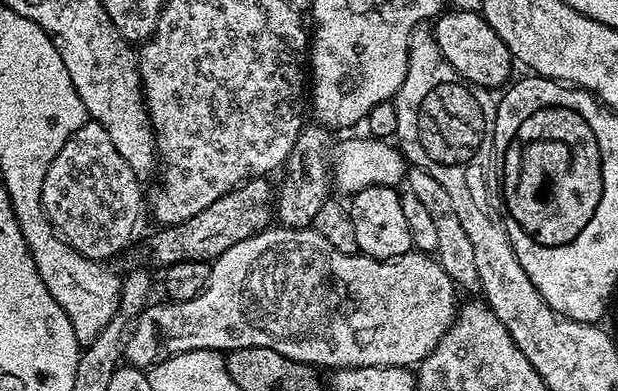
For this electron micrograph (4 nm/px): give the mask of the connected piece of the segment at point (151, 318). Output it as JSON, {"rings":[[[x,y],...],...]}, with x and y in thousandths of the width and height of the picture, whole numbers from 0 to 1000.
{"rings":[[[447,573],[432,588],[417,593],[405,604],[405,614],[392,614],[392,624],[379,624],[379,634],[366,634],[359,655],[353,655],[350,668],[341,673],[343,693],[340,716],[333,737],[314,767],[299,772],[280,772],[264,767],[254,783],[239,777],[223,806],[218,808],[206,847],[206,872],[201,877],[199,913],[206,934],[223,936],[228,941],[246,941],[254,928],[269,923],[270,916],[282,913],[291,903],[307,903],[316,895],[346,895],[367,900],[383,895],[385,890],[443,890],[456,910],[463,910],[477,926],[495,926],[506,941],[518,936],[652,936],[655,941],[678,939],[680,923],[715,870],[715,859],[731,836],[731,824],[738,813],[741,770],[738,772],[738,749],[741,734],[712,680],[704,657],[678,645],[662,645],[652,650],[647,660],[633,660],[629,670],[613,670],[604,660],[594,660],[591,650],[547,645],[534,614],[528,614],[516,593],[503,583],[495,588],[471,588],[461,578]]]}

